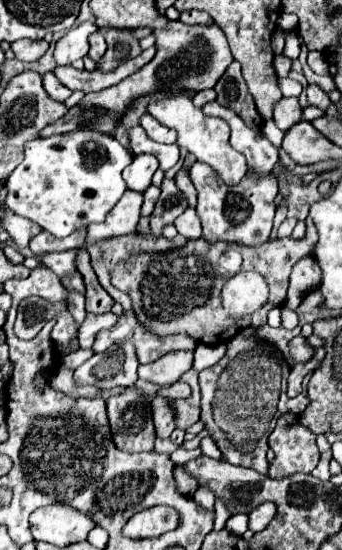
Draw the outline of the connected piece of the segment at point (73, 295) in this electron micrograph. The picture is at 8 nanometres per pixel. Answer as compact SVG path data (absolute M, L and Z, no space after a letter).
M68 291L68 311L72 313L74 321L76 321L76 329L82 325L82 321L86 319L86 309L84 309L84 293L78 291Z

